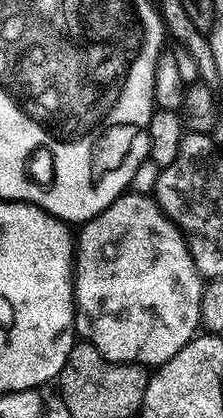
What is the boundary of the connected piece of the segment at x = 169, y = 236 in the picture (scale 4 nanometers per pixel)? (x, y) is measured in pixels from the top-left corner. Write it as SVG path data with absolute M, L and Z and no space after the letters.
M127 190L118 196L112 203L110 203L103 212L96 214L91 220L85 221L77 229L76 232L76 257L74 265L74 322L73 325L76 329L77 335L81 337L83 341L92 346L96 346L96 350L100 350L100 354L104 354L106 358L116 362L117 364L140 364L143 366L157 366L168 362L168 358L172 358L172 354L176 354L188 343L189 340L193 340L196 333L199 331L202 319L200 318L200 298L202 297L202 286L204 283L204 277L196 270L196 262L192 262L192 254L190 248L186 244L186 238L178 227L171 222L170 219L165 216L162 212L162 207L158 204L157 200L154 199L153 195L142 195L133 190Z

